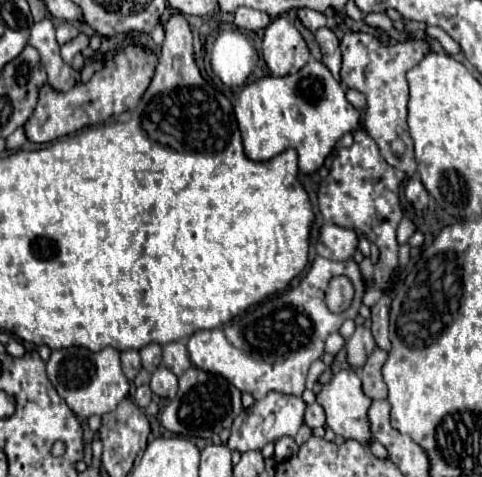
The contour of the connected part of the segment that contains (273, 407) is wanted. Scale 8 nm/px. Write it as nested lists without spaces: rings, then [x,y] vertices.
[[[270,393],[266,399],[256,401],[250,409],[242,411],[242,415],[238,415],[230,427],[230,439],[228,439],[228,449],[232,451],[260,451],[266,443],[276,441],[284,435],[294,437],[302,425],[302,417],[304,417],[304,401],[302,397],[292,397],[292,395],[284,395],[284,393]]]

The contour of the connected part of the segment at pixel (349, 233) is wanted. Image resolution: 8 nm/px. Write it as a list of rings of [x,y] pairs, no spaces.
[[[324,223],[320,227],[320,235],[316,241],[316,253],[326,259],[350,259],[356,251],[358,239],[352,229],[344,229],[332,223]]]

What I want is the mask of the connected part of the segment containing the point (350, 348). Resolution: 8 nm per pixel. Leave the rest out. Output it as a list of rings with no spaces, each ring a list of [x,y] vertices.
[[[356,327],[354,335],[346,341],[346,351],[348,351],[348,361],[350,361],[350,365],[352,365],[354,369],[360,369],[360,367],[366,363],[366,359],[368,359],[368,355],[372,353],[374,347],[376,347],[376,343],[374,343],[374,339],[372,339],[370,329],[366,329],[366,327]]]

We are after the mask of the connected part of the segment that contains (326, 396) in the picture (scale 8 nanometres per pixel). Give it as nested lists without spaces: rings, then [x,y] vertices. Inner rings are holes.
[[[342,369],[338,371],[330,385],[322,387],[320,395],[316,395],[316,401],[324,407],[326,411],[326,425],[336,433],[342,435],[344,439],[354,439],[362,445],[370,445],[372,435],[370,435],[370,421],[368,421],[368,409],[370,409],[370,399],[362,393],[362,385],[360,385],[360,377],[350,371],[350,369]]]

